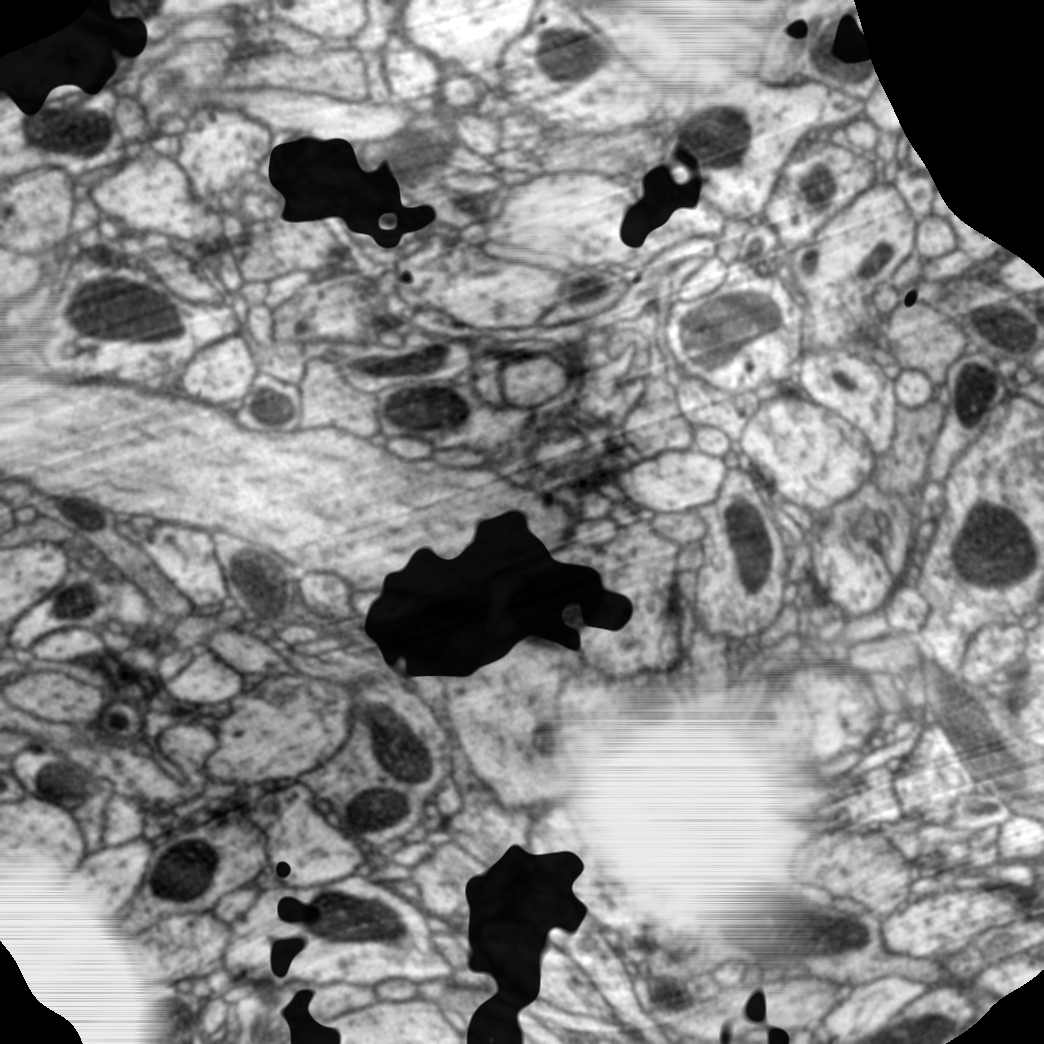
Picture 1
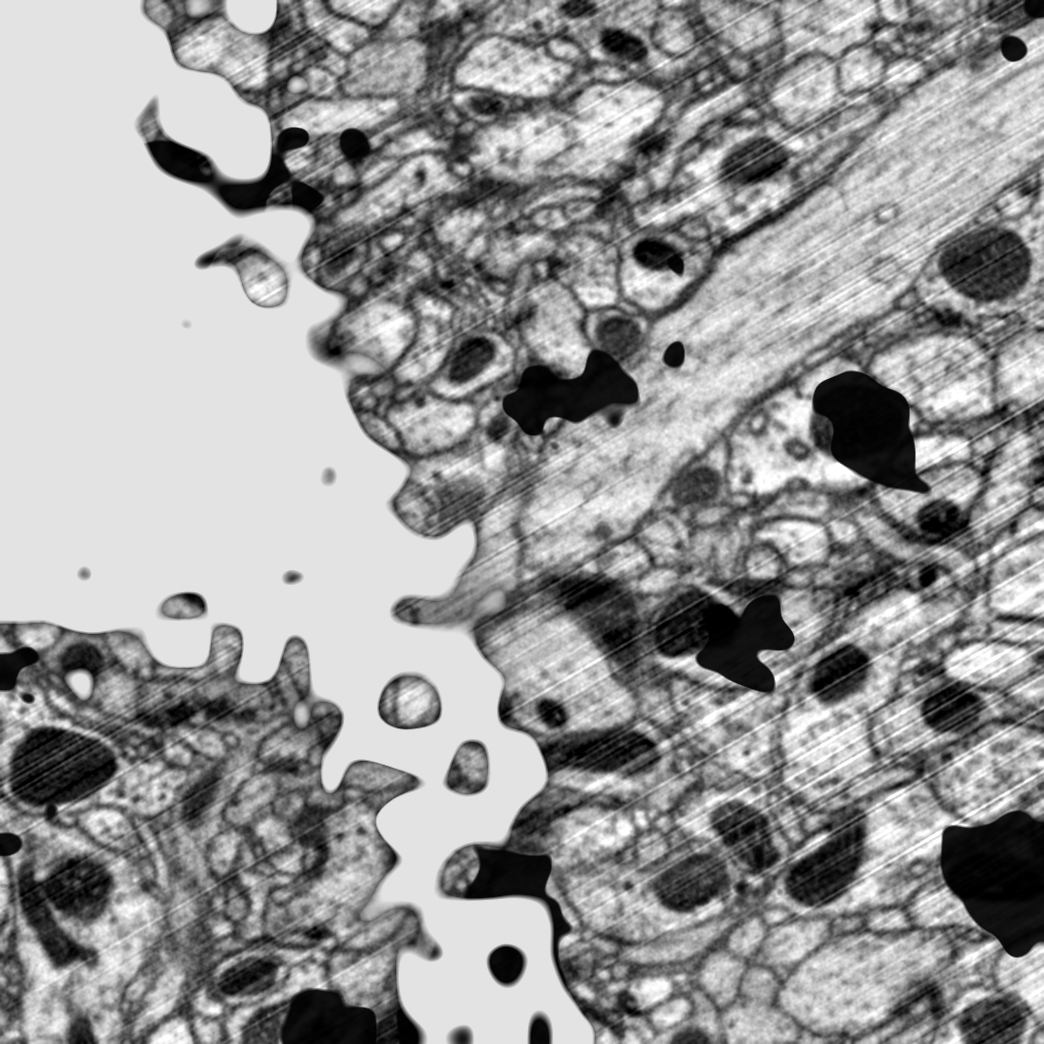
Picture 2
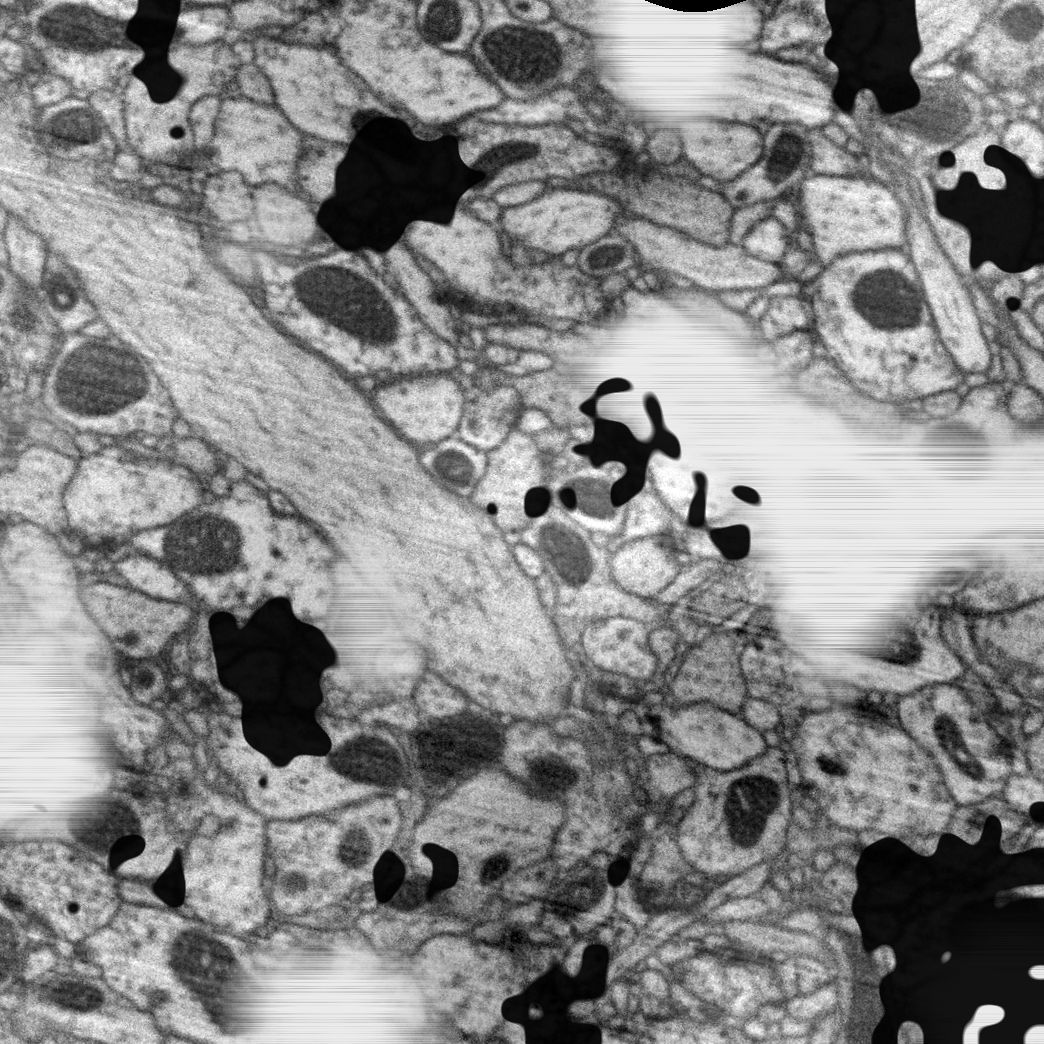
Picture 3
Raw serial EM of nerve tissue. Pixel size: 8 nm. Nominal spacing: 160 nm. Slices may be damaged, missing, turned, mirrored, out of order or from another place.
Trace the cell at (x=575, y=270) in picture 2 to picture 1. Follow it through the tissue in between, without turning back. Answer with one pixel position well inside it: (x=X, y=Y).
(x=285, y=361)

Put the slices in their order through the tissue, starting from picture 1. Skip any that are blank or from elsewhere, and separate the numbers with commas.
1, 3, 2

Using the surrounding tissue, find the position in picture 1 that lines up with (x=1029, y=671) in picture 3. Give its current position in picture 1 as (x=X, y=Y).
(x=863, y=278)

